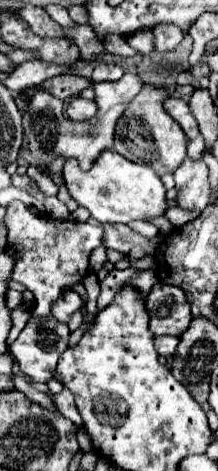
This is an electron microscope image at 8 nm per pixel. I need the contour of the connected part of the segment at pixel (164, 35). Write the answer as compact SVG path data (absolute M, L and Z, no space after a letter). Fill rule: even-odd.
M159 24L153 30L155 34L155 52L163 53L175 49L182 40L184 33L174 24Z

